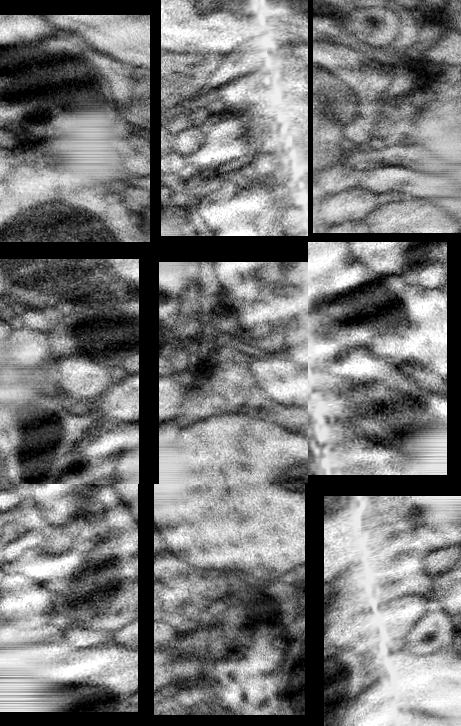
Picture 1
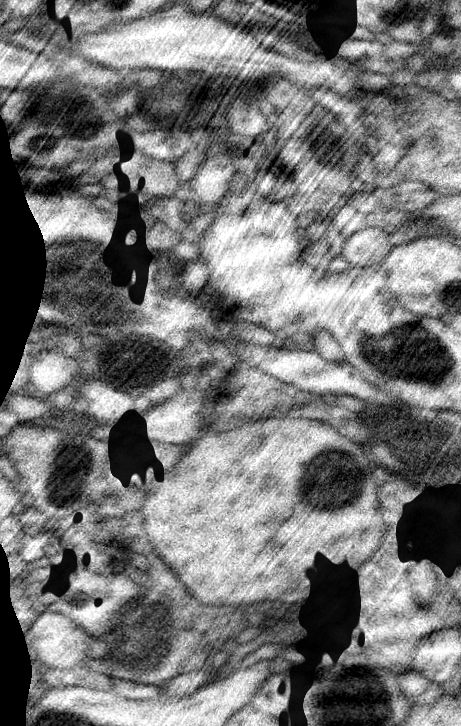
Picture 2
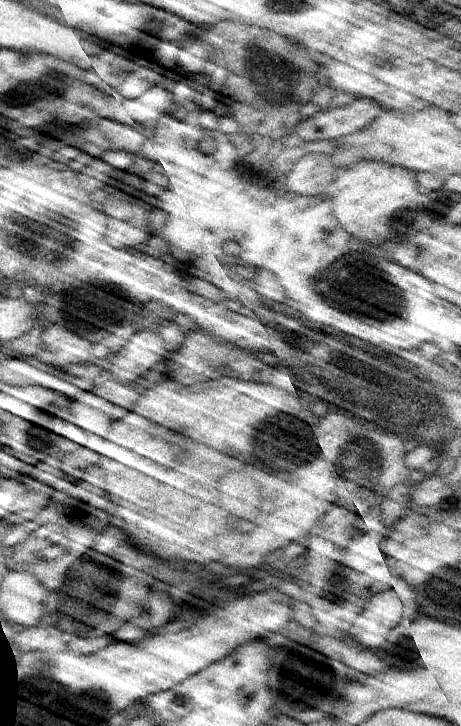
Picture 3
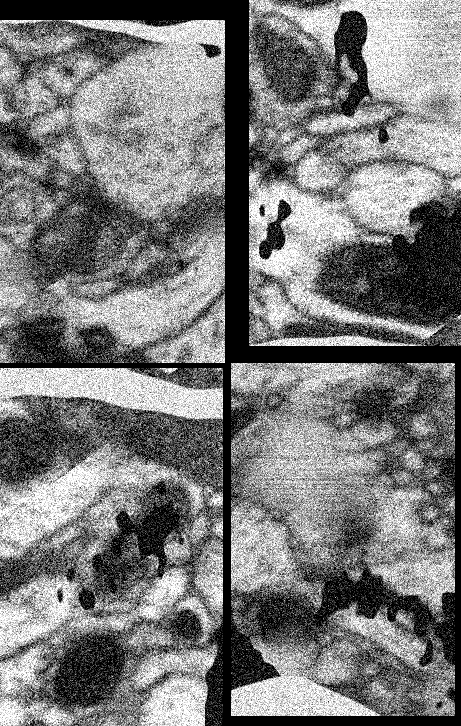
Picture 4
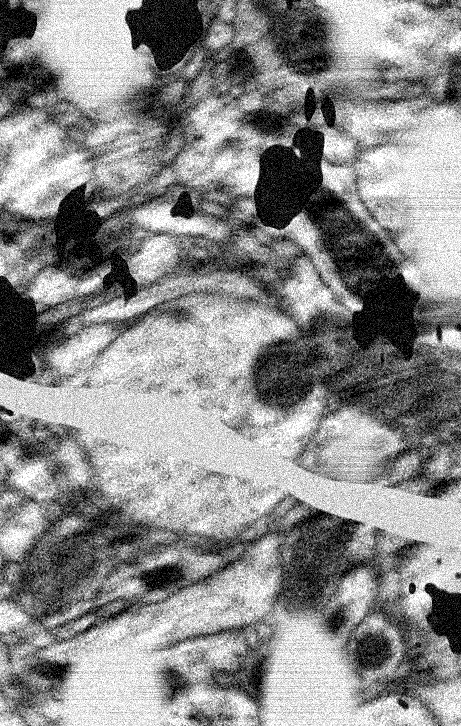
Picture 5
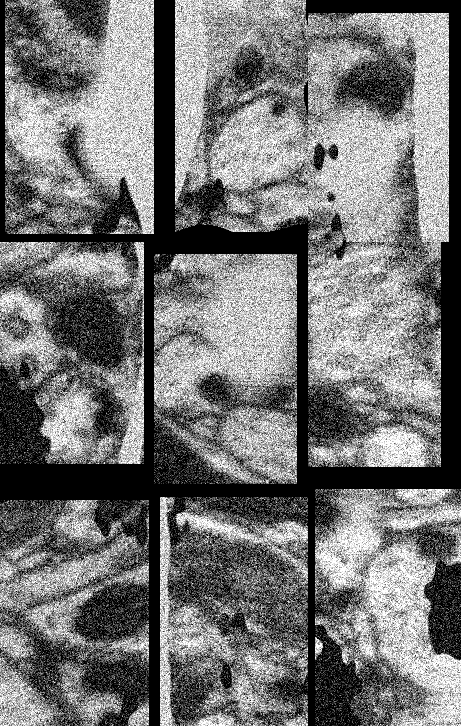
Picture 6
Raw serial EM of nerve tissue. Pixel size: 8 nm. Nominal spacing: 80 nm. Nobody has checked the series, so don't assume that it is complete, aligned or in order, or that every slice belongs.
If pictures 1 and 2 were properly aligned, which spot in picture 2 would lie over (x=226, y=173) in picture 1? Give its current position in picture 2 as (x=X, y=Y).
(x=227, y=199)

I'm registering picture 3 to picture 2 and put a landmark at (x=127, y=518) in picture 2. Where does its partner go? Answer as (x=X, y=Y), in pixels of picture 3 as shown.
(x=90, y=466)

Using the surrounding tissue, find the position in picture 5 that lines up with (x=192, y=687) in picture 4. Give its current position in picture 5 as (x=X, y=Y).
(x=374, y=714)

